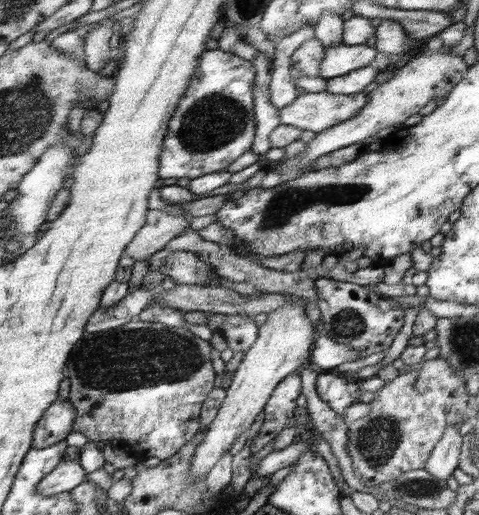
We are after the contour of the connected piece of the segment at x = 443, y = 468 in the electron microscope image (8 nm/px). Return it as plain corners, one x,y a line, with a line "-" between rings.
450,424
444,430
440,442
436,444
434,450
430,453
425,466
425,469
432,474
436,482
438,480
445,482
458,468
462,440
463,436
459,432
458,425

